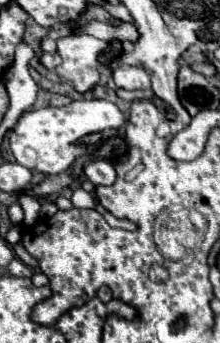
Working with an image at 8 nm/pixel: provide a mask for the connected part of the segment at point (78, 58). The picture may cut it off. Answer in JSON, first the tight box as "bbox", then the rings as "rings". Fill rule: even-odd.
{"bbox":[57,35,109,93],"rings":[[[77,35],[73,39],[63,37],[57,41],[57,53],[63,57],[59,75],[69,79],[79,93],[87,93],[99,83],[97,57],[109,47],[109,41],[95,39],[91,35]]]}

